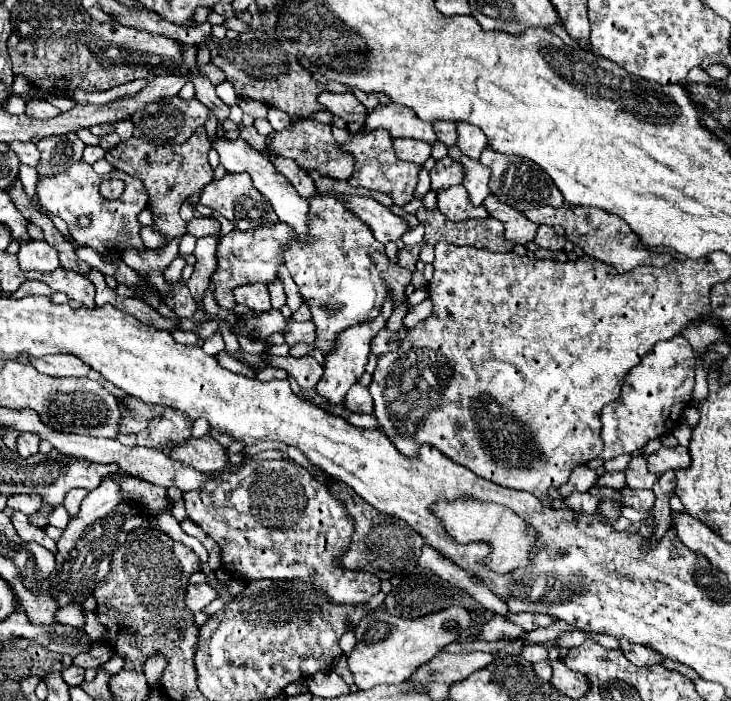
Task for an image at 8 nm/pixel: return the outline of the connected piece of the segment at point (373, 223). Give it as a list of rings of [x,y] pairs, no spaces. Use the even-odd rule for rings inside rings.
[[[327,191],[327,193],[317,193],[317,195],[331,195],[337,197],[357,219],[361,219],[371,231],[373,237],[379,243],[389,243],[389,241],[397,241],[405,231],[407,231],[407,223],[393,215],[387,207],[383,207],[381,203],[377,203],[371,197],[359,197],[359,195],[341,195],[337,191]]]

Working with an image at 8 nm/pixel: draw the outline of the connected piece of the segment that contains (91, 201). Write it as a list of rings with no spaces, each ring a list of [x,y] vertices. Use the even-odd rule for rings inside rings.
[[[85,161],[73,163],[69,167],[69,171],[53,175],[53,177],[45,177],[37,183],[37,193],[39,193],[39,203],[51,211],[55,217],[61,217],[67,225],[69,231],[73,235],[73,239],[81,245],[87,245],[99,253],[103,251],[145,251],[147,247],[141,241],[141,223],[139,223],[139,213],[147,207],[149,199],[147,199],[147,189],[143,187],[143,183],[135,177],[129,177],[127,173],[117,171],[117,179],[125,181],[125,191],[119,199],[105,199],[99,193],[99,185],[103,181],[101,175],[97,175],[93,171],[93,167]],[[79,217],[89,217],[91,225],[89,227],[79,227]]]

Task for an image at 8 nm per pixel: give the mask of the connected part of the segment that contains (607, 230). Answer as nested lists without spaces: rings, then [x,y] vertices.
[[[539,207],[533,211],[525,213],[531,221],[535,223],[545,223],[545,225],[561,225],[567,233],[567,239],[571,239],[577,247],[581,247],[589,257],[595,257],[599,261],[611,263],[613,267],[617,267],[619,273],[627,273],[639,265],[653,265],[653,267],[663,267],[667,265],[673,257],[671,255],[657,255],[647,251],[641,241],[637,239],[635,233],[631,233],[631,227],[627,227],[627,223],[623,223],[623,219],[619,219],[617,215],[611,215],[607,211],[599,211],[599,209],[591,209],[591,207]]]

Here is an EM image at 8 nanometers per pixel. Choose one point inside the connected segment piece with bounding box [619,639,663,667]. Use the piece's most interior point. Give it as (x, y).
(641, 656)

